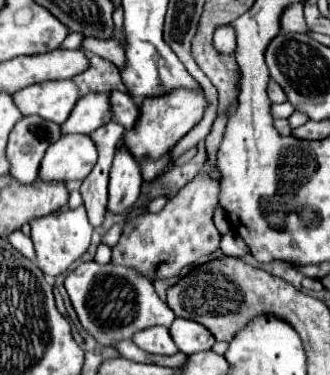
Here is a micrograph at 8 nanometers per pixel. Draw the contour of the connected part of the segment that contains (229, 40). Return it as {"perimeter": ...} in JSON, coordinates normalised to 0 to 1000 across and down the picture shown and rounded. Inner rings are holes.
{"perimeter":[[[667,69],[648,85],[648,128],[673,144],[703,144],[715,133],[715,96],[697,69]]]}

